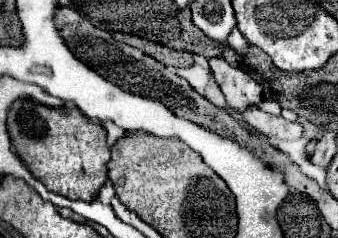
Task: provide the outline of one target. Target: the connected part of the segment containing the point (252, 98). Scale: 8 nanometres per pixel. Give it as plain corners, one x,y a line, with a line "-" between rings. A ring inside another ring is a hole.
222,57
210,59
210,67
228,109
244,113
250,105
258,105
262,101
260,85
244,69
228,65

